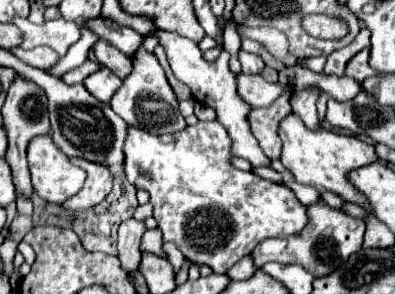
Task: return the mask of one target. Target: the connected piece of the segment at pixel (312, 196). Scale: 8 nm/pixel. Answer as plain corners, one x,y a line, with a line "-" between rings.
293,178
287,179
285,184
303,205
309,206
321,202
320,192
316,188
299,184

